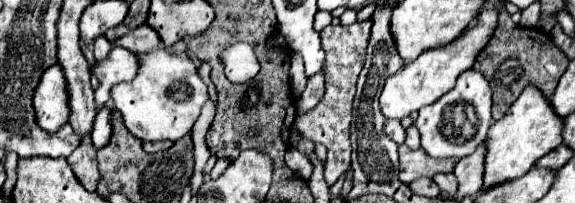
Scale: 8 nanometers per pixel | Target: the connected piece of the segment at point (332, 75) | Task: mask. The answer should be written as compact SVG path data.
M371 20L355 22L351 26L327 26L321 32L323 50L327 52L323 60L323 68L321 68L325 76L325 94L311 112L307 112L305 116L297 116L295 120L295 126L307 140L321 142L327 148L327 160L325 160L327 186L335 184L335 180L339 180L339 176L345 174L351 164L349 124L351 124L351 110L353 110L353 98L355 98L355 84L365 62L369 34L371 34Z

